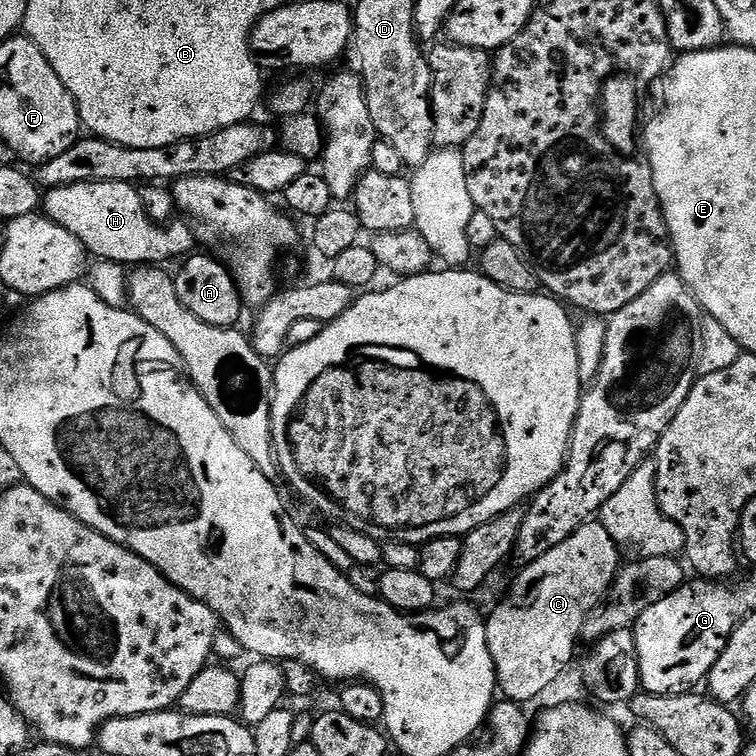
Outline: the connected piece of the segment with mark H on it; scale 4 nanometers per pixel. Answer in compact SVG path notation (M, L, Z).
M78 182L70 186L49 188L42 196L42 212L70 230L70 234L74 234L74 238L78 238L93 257L115 264L164 266L167 260L179 261L195 249L192 248L196 244L193 225L184 218L173 219L167 227L156 224L150 214L146 214L140 188L135 184Z

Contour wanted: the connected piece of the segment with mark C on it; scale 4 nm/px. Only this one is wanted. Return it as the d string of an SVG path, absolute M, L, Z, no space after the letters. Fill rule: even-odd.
M589 522L574 530L566 542L554 546L554 550L546 550L542 558L519 569L520 577L513 582L504 601L486 616L486 638L490 646L490 658L494 662L496 682L499 691L509 701L527 705L527 700L542 695L567 670L572 651L576 648L576 639L581 639L590 610L598 606L608 587L616 581L616 574L622 567L620 553L621 549L603 526L599 522Z

